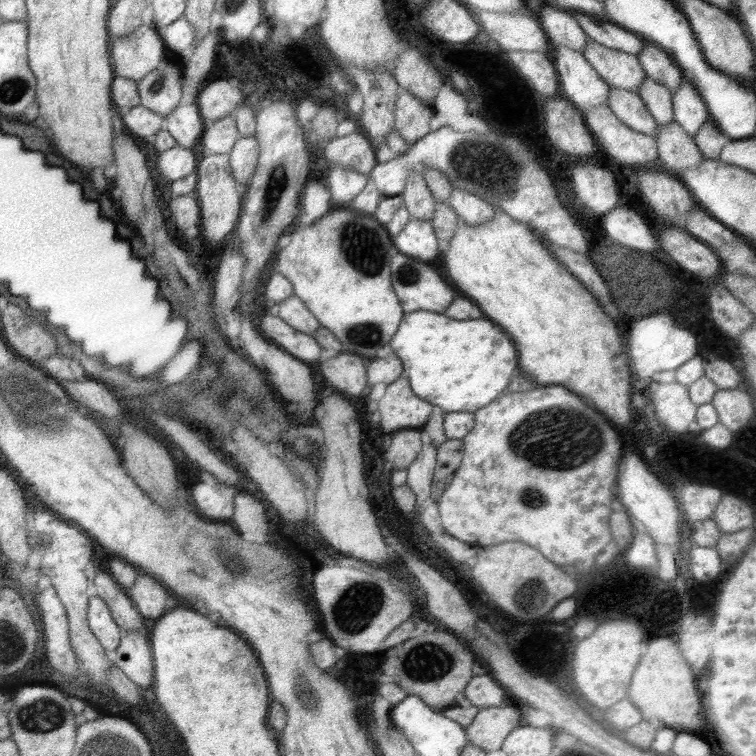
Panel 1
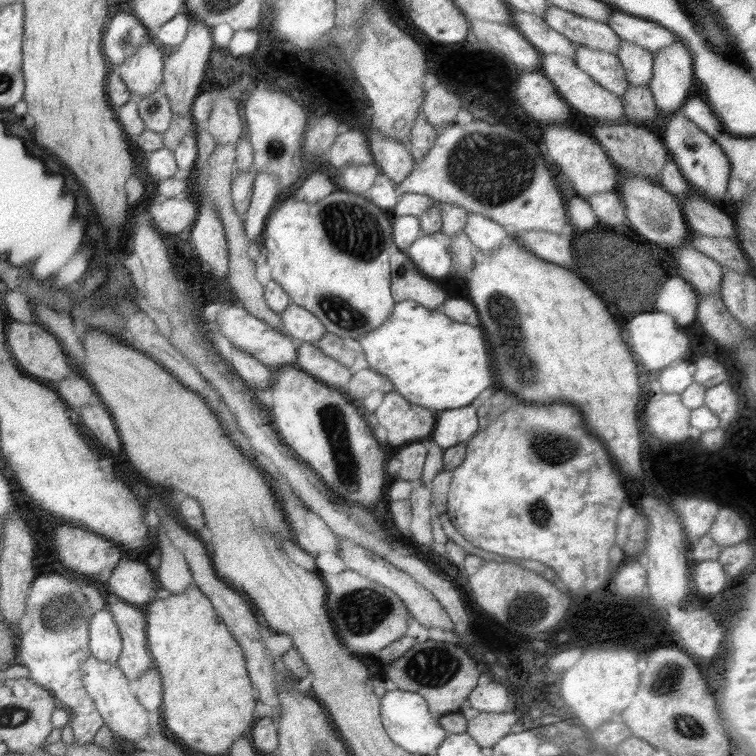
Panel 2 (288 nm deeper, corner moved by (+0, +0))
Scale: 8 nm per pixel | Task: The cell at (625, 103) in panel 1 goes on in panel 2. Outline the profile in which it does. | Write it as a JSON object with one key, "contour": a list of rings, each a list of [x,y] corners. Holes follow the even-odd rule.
{"contour":[[[575,46],[575,48],[577,48],[575,50],[577,68],[583,70],[601,88],[623,98],[629,82],[625,78],[625,68],[621,66],[619,58],[613,54],[603,54],[599,50],[589,50],[585,46]]]}

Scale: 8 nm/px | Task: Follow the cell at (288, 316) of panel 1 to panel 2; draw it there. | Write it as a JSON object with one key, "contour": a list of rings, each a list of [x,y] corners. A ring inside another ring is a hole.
{"contour":[[[289,304],[279,316],[281,316],[281,332],[305,344],[313,344],[315,340],[319,342],[325,334],[325,328],[321,326],[321,322],[311,312],[295,304]]]}

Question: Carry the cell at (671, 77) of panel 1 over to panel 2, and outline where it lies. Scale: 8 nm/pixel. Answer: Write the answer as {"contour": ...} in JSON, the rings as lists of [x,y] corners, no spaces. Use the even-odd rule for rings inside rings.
{"contour":[[[621,10],[611,12],[609,28],[621,38],[621,42],[631,42],[639,48],[645,48],[653,56],[663,54],[663,50],[671,48],[677,42],[677,36],[671,34],[667,28],[649,22],[645,18],[637,18],[631,14],[625,14]]]}

